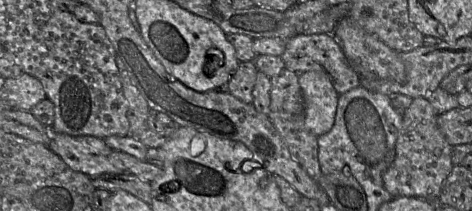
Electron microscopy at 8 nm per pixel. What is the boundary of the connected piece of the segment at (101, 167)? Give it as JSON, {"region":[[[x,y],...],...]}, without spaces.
{"region":[[[50,130],[48,148],[72,170],[96,177],[107,173],[122,174],[110,161],[113,151],[103,138],[74,136]]]}

